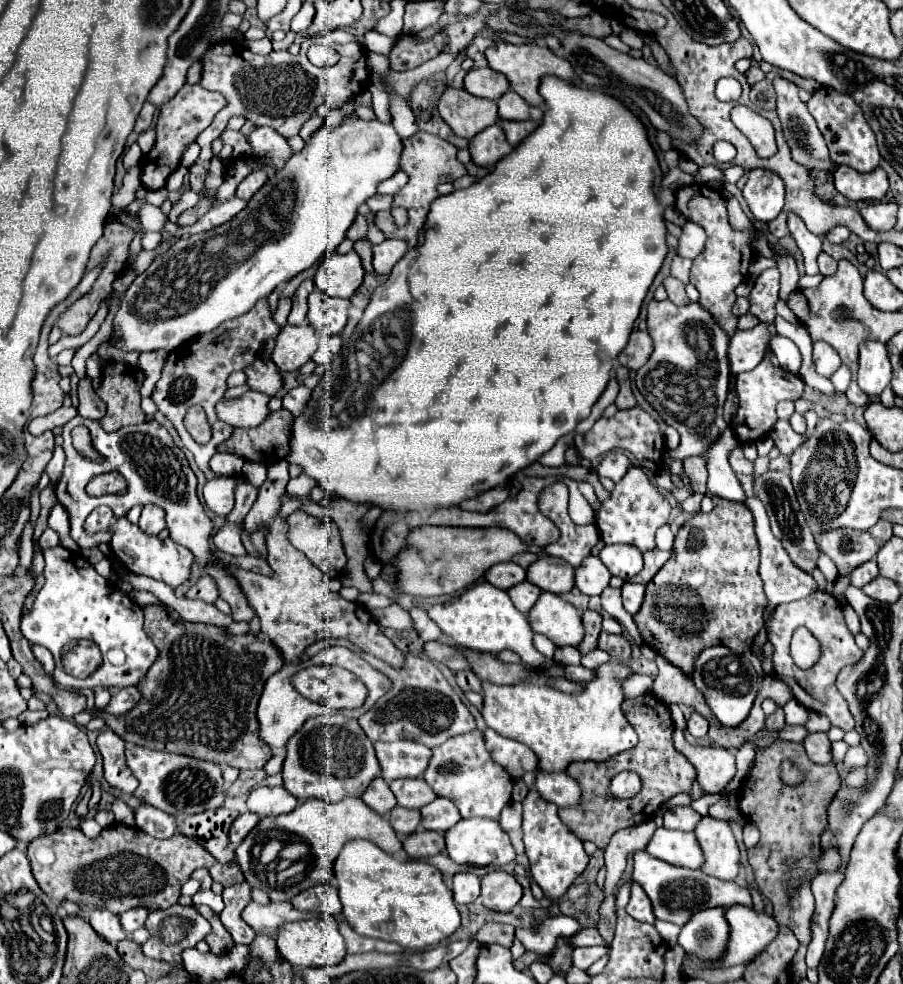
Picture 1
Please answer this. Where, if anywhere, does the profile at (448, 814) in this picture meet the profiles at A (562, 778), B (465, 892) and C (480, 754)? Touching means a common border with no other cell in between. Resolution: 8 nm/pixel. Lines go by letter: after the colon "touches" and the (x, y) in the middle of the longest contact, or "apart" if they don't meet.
A: apart
B: apart
C: touches (453, 803)

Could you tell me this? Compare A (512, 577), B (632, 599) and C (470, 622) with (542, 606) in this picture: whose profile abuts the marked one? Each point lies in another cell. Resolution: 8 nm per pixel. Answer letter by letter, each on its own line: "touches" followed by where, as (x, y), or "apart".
A: apart
B: apart
C: touches (529, 624)

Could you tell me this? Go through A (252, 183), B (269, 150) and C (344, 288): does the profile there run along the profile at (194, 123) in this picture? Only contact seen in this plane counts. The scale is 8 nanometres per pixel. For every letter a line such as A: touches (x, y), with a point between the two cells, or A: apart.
A: apart
B: apart
C: apart

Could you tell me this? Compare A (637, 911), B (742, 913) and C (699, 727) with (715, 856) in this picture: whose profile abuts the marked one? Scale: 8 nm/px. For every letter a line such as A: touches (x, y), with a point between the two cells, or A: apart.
A: apart
B: apart
C: apart

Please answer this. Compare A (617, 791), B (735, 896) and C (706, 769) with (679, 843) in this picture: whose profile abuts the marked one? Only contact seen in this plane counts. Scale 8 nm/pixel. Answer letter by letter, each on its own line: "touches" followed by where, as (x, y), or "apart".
A: apart
B: touches (669, 862)
C: apart

